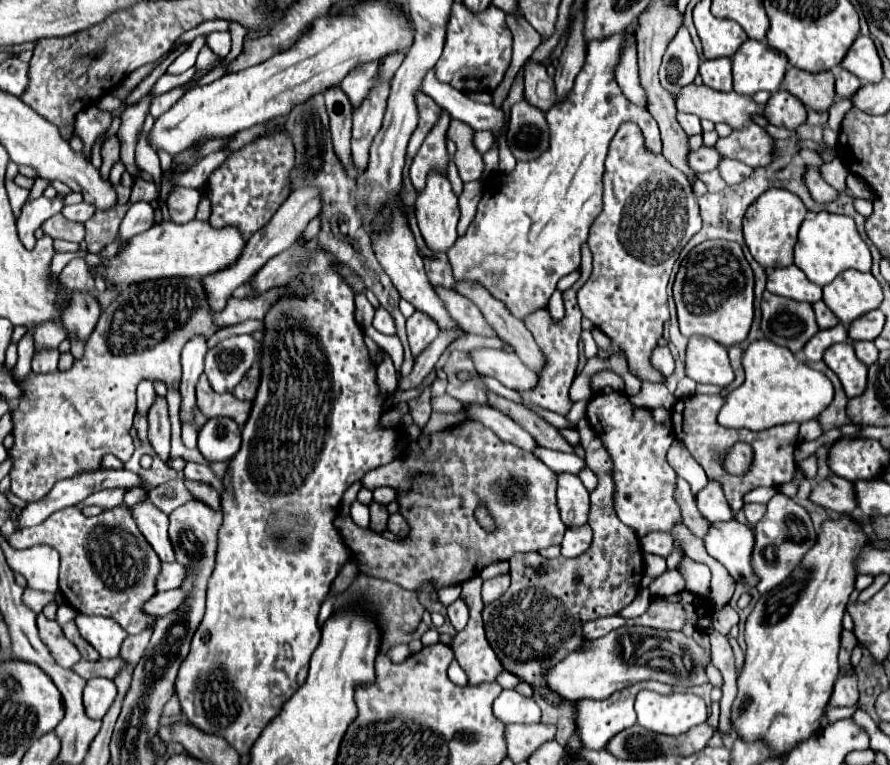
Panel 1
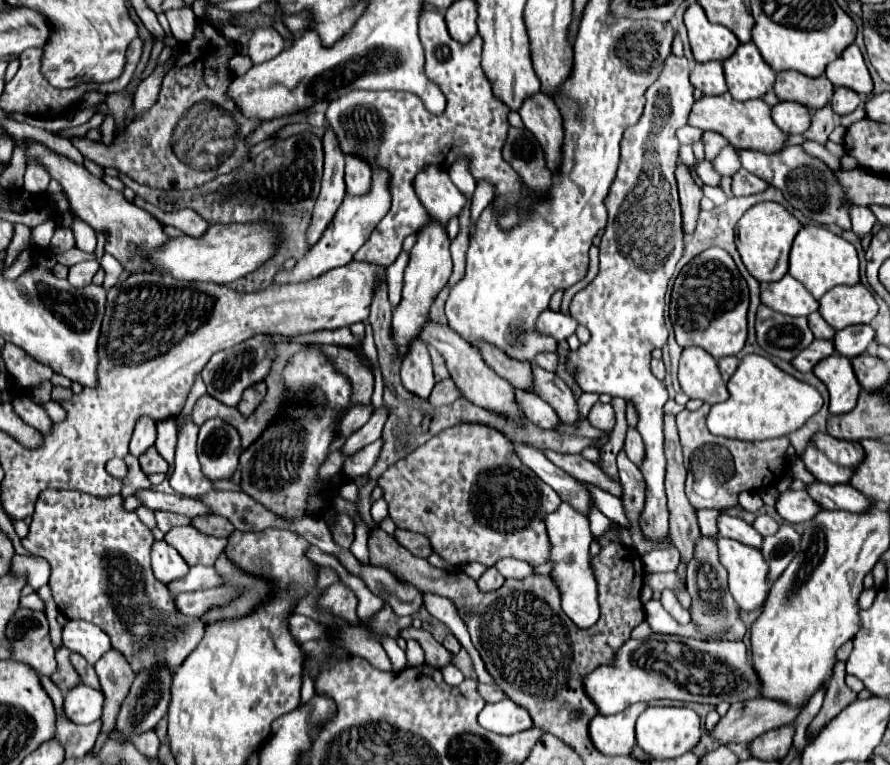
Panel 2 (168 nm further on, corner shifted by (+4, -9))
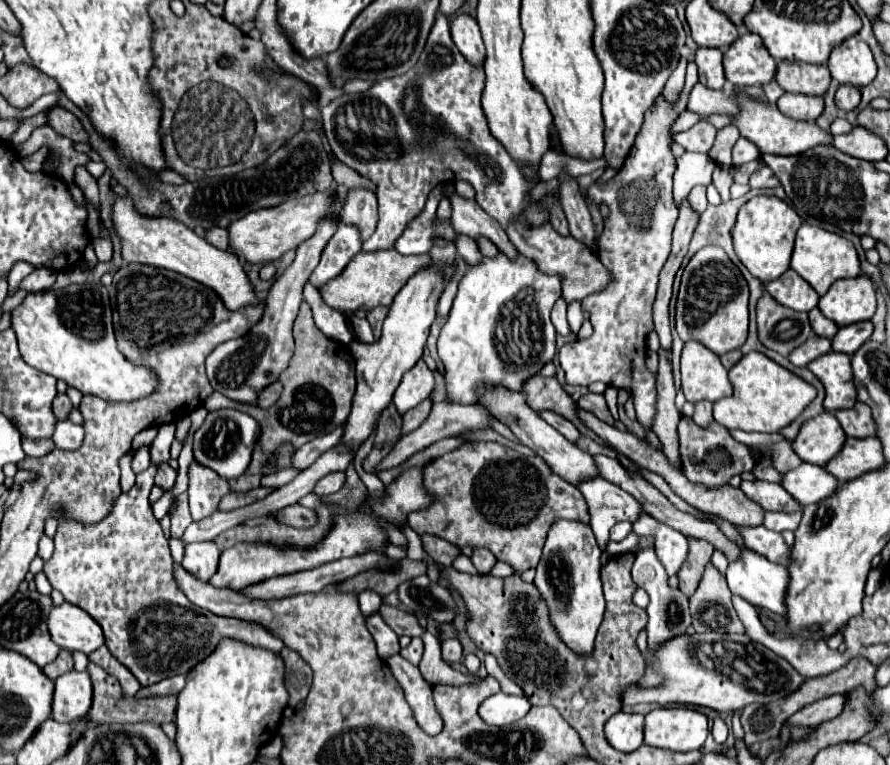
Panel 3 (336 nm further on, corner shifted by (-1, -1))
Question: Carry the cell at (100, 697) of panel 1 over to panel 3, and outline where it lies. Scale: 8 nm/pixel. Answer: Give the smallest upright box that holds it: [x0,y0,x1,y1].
[53,671,93,723]

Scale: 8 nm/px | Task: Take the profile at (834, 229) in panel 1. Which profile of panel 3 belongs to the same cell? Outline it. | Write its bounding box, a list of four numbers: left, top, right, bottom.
[791,223,861,295]

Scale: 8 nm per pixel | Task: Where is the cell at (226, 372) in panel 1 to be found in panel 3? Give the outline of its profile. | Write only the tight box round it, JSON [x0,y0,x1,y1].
[205,219,341,403]

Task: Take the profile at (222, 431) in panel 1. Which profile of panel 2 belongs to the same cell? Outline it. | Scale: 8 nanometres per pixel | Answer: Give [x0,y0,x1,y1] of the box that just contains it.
[198,419,240,481]

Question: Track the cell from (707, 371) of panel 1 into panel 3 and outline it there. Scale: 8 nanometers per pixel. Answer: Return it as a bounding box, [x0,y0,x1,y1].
[681,341,733,401]

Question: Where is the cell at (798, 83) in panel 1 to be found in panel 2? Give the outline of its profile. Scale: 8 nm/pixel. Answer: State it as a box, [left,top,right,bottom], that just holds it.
[774,71,834,111]

